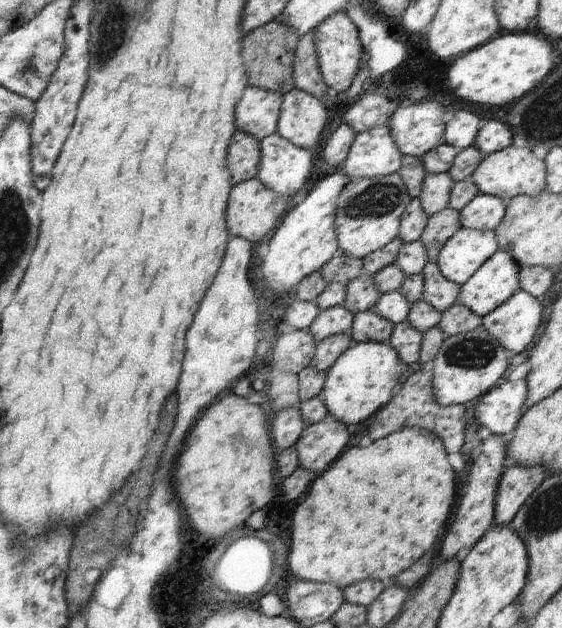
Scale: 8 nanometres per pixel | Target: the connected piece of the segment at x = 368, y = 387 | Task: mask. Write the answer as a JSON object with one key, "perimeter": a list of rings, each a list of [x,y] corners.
{"perimeter":[[[388,342],[355,343],[329,368],[321,390],[321,401],[336,420],[349,425],[359,425],[371,418],[377,410],[391,401],[393,392],[399,387],[401,374],[408,368]]]}

